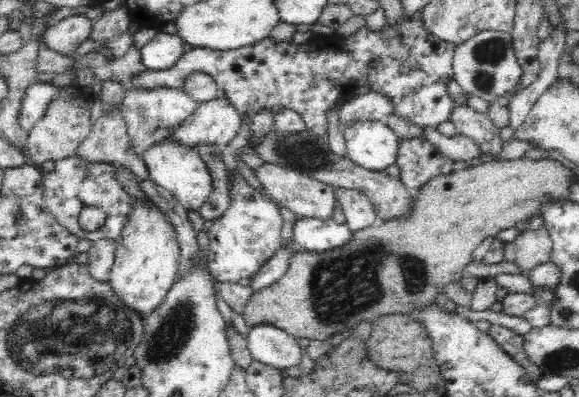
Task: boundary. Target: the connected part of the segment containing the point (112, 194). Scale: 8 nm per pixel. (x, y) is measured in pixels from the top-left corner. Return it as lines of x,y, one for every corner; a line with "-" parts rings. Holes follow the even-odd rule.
77,154
59,160
55,163
54,170
43,175
43,199
46,207
58,224
79,239
86,238
93,243
100,239
115,241
133,210
133,200
122,188
116,176
117,170
114,163
86,162
-
85,206
98,207
104,211
104,224
98,230
88,232
79,225
79,214

